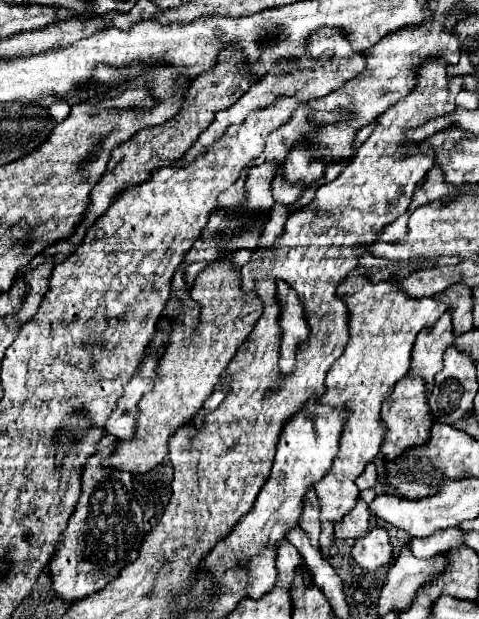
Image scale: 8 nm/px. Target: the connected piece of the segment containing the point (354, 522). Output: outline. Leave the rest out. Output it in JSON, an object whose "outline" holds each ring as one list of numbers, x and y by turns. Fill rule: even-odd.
{"outline":[[359,498,357,506,343,518,343,522,335,524,335,538,339,540,349,540,349,538,361,538,369,528,369,514,367,514,367,504]]}

